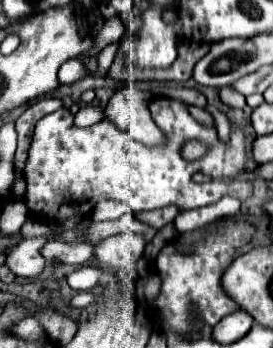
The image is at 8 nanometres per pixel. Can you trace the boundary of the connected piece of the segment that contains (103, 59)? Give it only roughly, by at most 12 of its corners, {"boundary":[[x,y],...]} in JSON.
{"boundary":[[115,44],[97,54],[97,70],[91,76],[105,76],[113,58]]}

